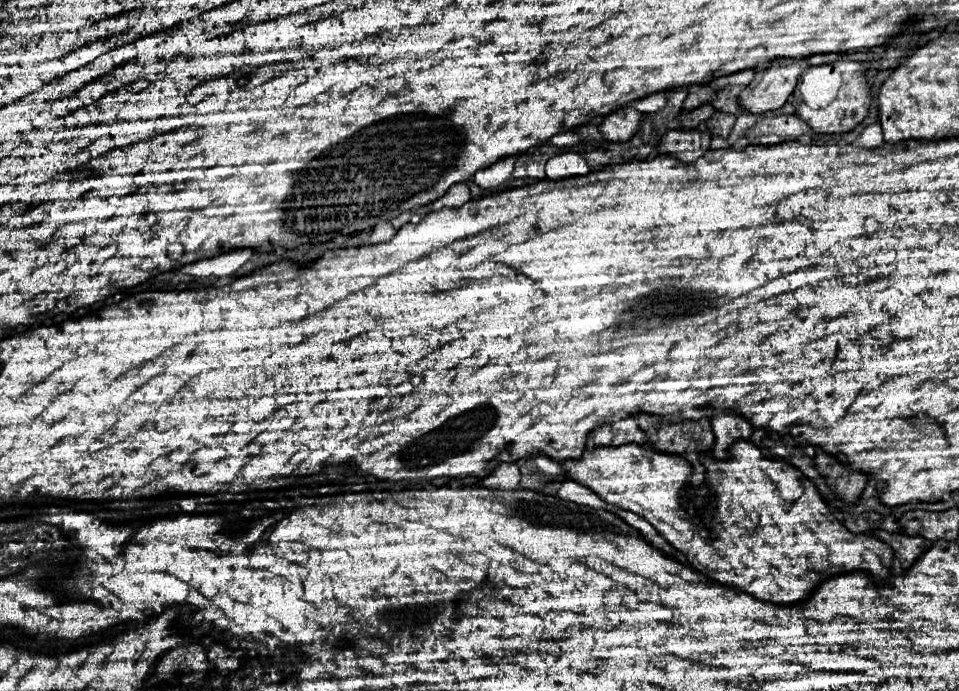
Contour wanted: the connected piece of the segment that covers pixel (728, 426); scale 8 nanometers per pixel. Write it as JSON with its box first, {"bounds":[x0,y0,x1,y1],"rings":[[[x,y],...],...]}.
{"bounds":[711,411,753,459],"rings":[[[717,411],[711,423],[715,433],[715,445],[713,445],[715,459],[725,459],[731,443],[735,443],[737,439],[749,439],[753,433],[751,423],[747,423],[743,415],[735,415],[733,411]]]}

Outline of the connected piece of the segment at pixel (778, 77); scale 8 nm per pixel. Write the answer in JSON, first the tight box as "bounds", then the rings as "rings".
{"bounds":[739,59,809,113],"rings":[[[775,59],[775,63],[769,63],[765,69],[757,69],[755,79],[739,95],[741,107],[749,113],[779,109],[807,67],[809,59]]]}

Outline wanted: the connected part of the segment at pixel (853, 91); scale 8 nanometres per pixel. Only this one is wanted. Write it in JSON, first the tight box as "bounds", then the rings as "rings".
{"bounds":[791,61,871,133],"rings":[[[845,61],[843,63],[843,85],[839,89],[839,95],[833,99],[833,103],[825,109],[819,109],[819,111],[813,111],[811,107],[807,107],[803,101],[797,101],[791,97],[795,109],[797,109],[797,115],[815,131],[815,133],[845,133],[845,131],[851,131],[857,123],[861,123],[865,117],[867,117],[867,111],[869,111],[869,103],[871,103],[871,97],[869,97],[869,89],[867,89],[867,77],[865,77],[865,67],[859,63],[859,61]]]}

